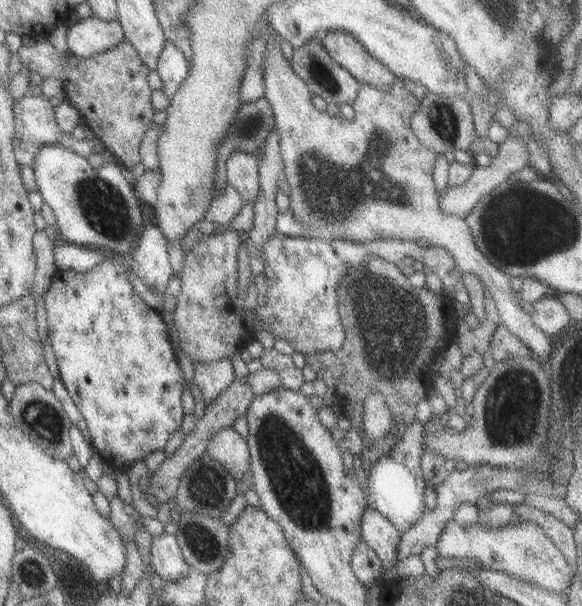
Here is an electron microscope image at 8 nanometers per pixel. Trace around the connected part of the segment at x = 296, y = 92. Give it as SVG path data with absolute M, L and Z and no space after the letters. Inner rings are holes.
M259 16L259 19L255 23L257 25L255 28L253 28L254 40L260 39L262 37L267 38L267 40L264 40L264 42L267 44L267 51L265 54L265 63L263 64L263 98L267 100L268 106L270 107L273 118L274 131L278 137L279 154L282 160L282 179L288 183L290 188L289 194L287 195L288 211L292 213L292 218L294 218L296 222L300 223L302 229L305 231L302 238L308 240L314 238L318 240L336 240L342 236L344 241L351 242L352 244L362 244L381 239L396 239L419 244L423 243L426 246L437 247L441 250L444 250L452 257L455 267L461 275L470 273L471 275L476 276L476 278L478 278L483 286L485 286L486 292L488 292L488 294L490 294L490 298L494 300L494 305L498 314L500 325L502 325L508 332L510 332L510 334L517 336L522 341L522 344L526 345L526 348L529 350L529 354L532 359L540 362L543 364L543 366L548 364L549 356L551 355L550 350L552 350L552 346L550 346L550 338L544 331L538 330L538 328L535 328L535 326L532 324L527 308L521 303L520 299L518 298L518 294L516 294L510 288L510 284L508 283L509 275L504 274L504 272L499 271L497 268L494 268L494 266L488 262L488 259L476 249L476 246L474 246L474 241L472 241L472 235L470 235L470 231L468 231L468 227L466 227L466 222L464 222L463 218L442 214L442 212L438 210L438 193L434 190L434 186L432 184L432 170L438 155L432 151L428 151L428 149L420 145L418 140L416 140L416 137L413 135L413 130L410 126L410 117L418 108L420 100L416 100L414 95L408 91L406 86L404 86L404 81L400 78L395 78L395 81L391 84L391 87L384 92L379 89L372 88L369 84L360 84L359 90L356 92L356 96L350 104L354 112L353 118L350 120L344 119L344 117L340 115L330 116L326 111L319 112L310 102L312 94L308 90L308 87L306 84L304 84L302 79L295 75L291 69L291 66L289 65L289 61L284 59L284 56L282 55L279 47L280 40L275 36L275 33L269 27L265 17Z

